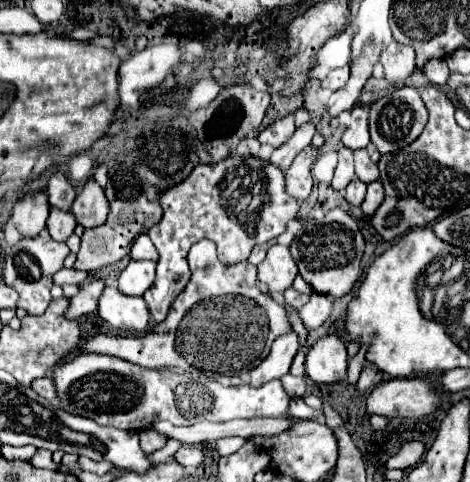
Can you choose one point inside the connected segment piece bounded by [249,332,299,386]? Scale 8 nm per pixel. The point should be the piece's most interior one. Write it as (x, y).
(278, 362)

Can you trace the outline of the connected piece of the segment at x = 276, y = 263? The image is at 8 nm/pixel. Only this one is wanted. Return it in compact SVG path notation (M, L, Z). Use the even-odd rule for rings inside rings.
M271 246L267 258L259 264L259 282L267 288L267 292L285 292L293 286L297 276L297 266L289 254L287 246Z

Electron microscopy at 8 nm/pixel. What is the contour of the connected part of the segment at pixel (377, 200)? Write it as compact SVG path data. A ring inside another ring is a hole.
M375 180L375 182L371 182L367 186L367 196L365 196L363 204L361 204L361 210L367 216L371 216L375 212L375 208L381 204L381 200L383 200L383 186L381 186L379 180Z

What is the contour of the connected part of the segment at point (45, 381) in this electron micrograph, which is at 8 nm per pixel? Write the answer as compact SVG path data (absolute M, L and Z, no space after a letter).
M37 378L33 384L31 384L33 390L39 392L39 396L47 398L47 400L55 400L57 398L57 392L55 392L55 384L53 384L53 378Z

